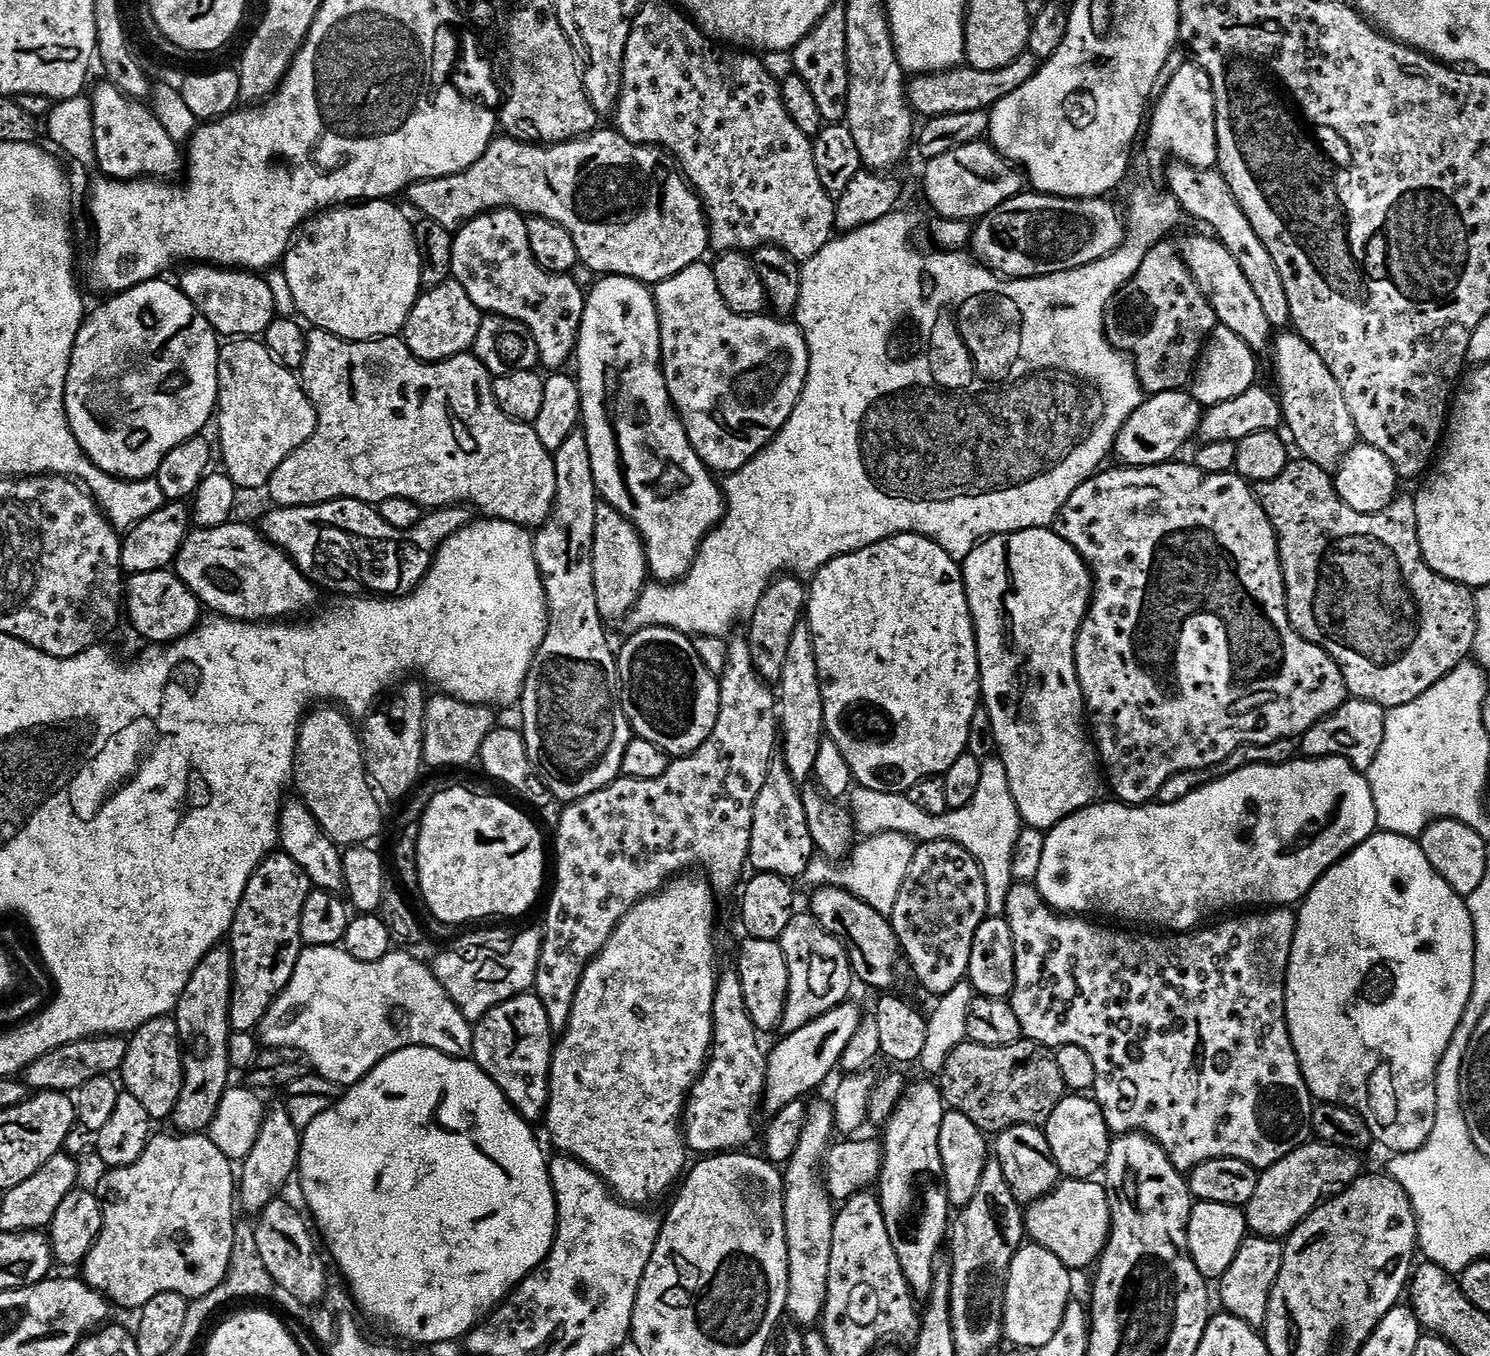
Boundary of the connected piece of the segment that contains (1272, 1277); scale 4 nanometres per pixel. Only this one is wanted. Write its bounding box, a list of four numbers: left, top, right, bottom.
[1218,1234,1284,1329]

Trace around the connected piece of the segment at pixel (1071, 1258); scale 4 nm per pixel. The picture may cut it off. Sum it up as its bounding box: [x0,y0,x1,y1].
[1024,1179,1112,1270]

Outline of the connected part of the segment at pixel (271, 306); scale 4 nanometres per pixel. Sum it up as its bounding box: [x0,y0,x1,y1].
[178,263,278,338]

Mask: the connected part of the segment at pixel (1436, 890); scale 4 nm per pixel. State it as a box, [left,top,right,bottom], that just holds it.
[1284,831,1474,1154]

